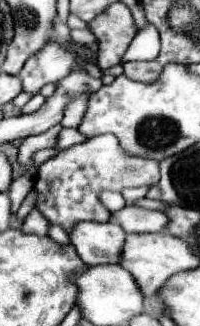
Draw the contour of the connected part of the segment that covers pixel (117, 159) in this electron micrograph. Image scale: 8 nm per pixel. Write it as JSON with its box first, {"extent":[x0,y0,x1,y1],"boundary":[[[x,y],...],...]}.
{"extent":[34,135,158,231],"boundary":[[[98,135],[60,151],[58,155],[50,157],[40,165],[34,185],[34,189],[38,191],[36,209],[40,209],[50,223],[56,223],[70,231],[78,221],[110,219],[110,211],[98,201],[98,193],[102,189],[120,191],[124,187],[154,185],[158,183],[158,179],[158,161],[130,157],[120,149],[118,139],[114,135]]]}

